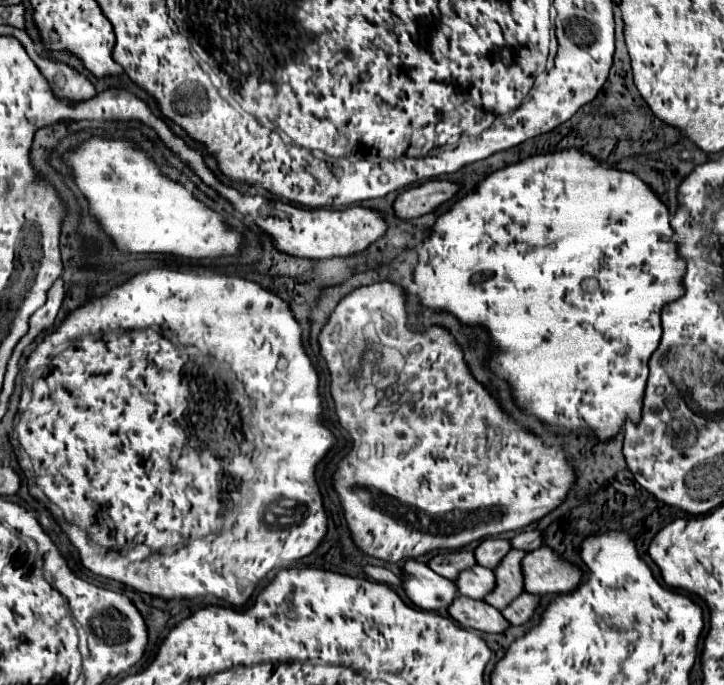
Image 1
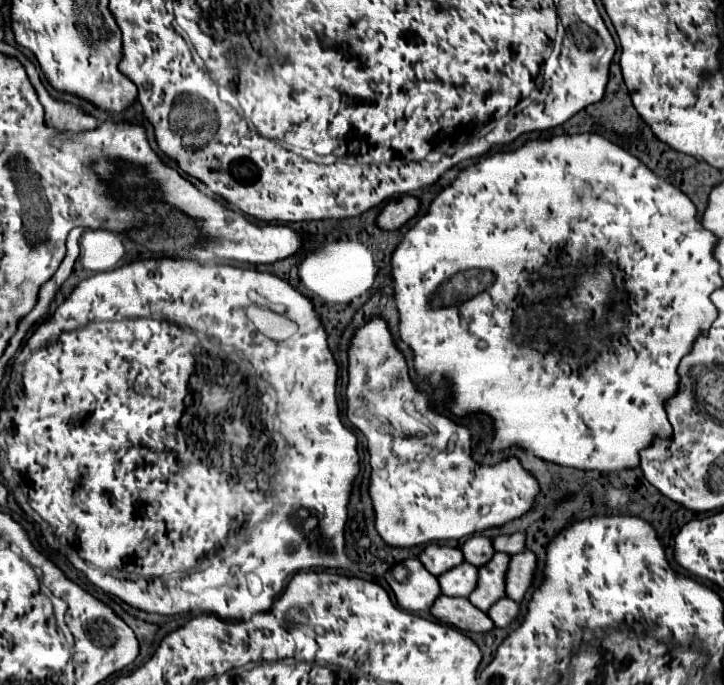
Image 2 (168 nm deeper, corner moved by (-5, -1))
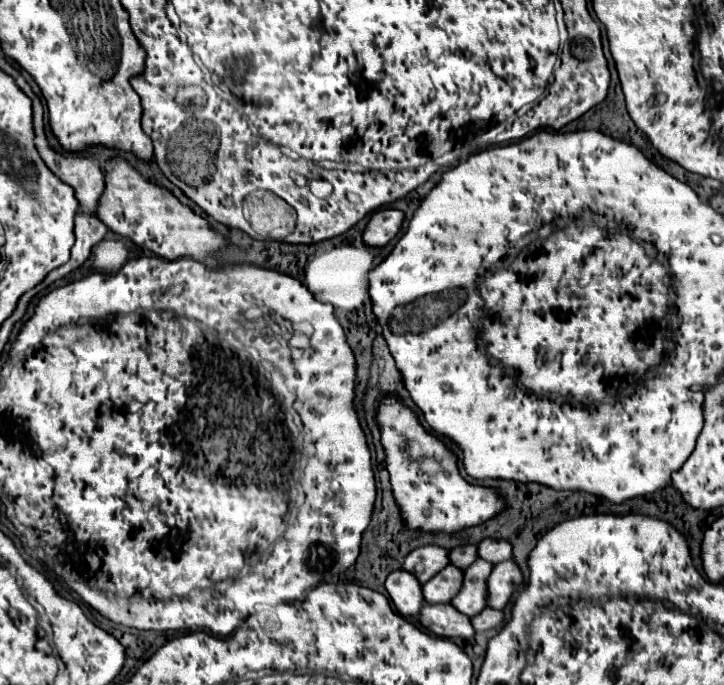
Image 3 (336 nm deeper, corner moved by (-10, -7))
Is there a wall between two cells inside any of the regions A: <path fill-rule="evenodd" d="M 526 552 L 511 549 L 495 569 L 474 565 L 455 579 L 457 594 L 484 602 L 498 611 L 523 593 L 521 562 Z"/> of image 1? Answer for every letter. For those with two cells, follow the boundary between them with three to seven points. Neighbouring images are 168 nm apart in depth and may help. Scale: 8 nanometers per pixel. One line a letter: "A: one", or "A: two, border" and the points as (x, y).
A: two, border (493, 569), (494, 586), (483, 599)

